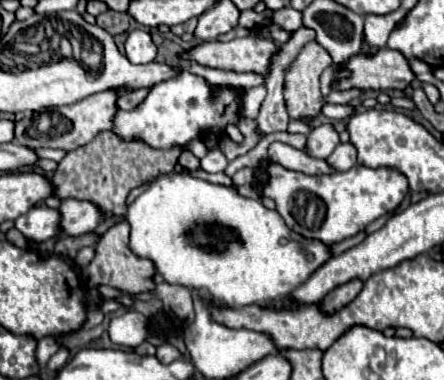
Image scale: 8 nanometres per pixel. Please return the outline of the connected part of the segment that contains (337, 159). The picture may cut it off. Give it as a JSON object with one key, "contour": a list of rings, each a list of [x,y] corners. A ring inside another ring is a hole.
{"contour":[[[345,142],[345,144],[339,144],[335,148],[335,152],[327,158],[327,162],[339,170],[339,172],[345,172],[349,168],[353,168],[357,164],[357,150],[355,146],[351,146],[351,142]]]}

